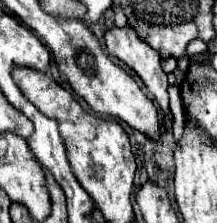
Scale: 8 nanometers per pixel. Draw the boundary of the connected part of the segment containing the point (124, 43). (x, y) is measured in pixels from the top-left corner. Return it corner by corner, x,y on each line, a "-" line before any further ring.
113,26
111,30
105,32
105,46
107,52
121,62
125,62
131,70
139,74
147,90
157,98
159,106
163,112
169,112
169,96
167,96
167,74
161,70
161,56
143,42
137,32
127,26
127,28
117,28

